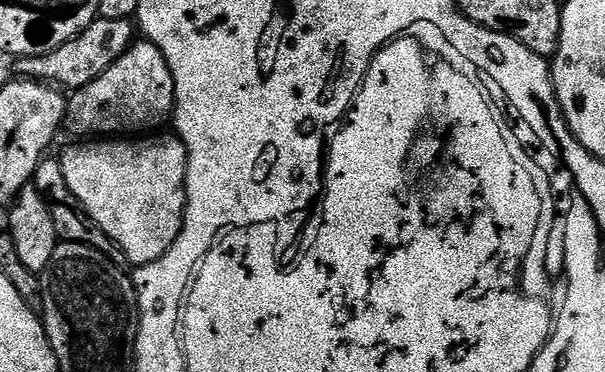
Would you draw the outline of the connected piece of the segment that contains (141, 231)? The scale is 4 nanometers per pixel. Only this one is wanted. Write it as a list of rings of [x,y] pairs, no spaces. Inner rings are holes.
[[[151,134],[146,138],[99,138],[94,142],[75,142],[72,148],[64,150],[63,156],[61,155],[59,160],[61,170],[65,174],[65,182],[69,182],[69,190],[73,190],[77,202],[81,202],[81,206],[87,212],[87,216],[93,218],[95,225],[122,250],[124,257],[128,261],[132,260],[132,265],[135,266],[157,262],[157,258],[161,258],[161,254],[165,254],[165,250],[169,250],[169,246],[173,246],[173,242],[183,225],[183,208],[187,205],[187,148],[183,145],[183,141],[179,139],[178,135],[159,135],[163,134]]]

